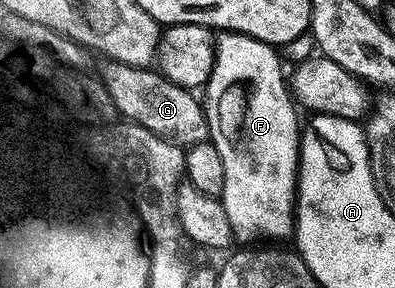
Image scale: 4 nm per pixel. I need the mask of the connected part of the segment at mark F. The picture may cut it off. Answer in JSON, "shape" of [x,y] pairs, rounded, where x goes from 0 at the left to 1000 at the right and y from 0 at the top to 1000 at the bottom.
{"shape":[[[565,108],[559,118],[549,125],[547,135],[547,174],[542,181],[542,236],[537,240],[537,253],[532,257],[532,278],[524,281],[522,299],[516,306],[516,326],[522,326],[522,344],[516,330],[516,382],[522,392],[522,438],[527,444],[527,483],[529,493],[537,493],[547,503],[547,517],[557,531],[557,559],[567,559],[567,656],[559,670],[559,698],[567,712],[570,740],[577,747],[580,781],[585,788],[585,819],[590,833],[608,851],[638,851],[643,837],[653,837],[658,830],[699,830],[704,823],[719,823],[732,806],[734,813],[747,799],[749,788],[749,667],[754,656],[754,503],[759,493],[759,413],[754,427],[754,399],[744,389],[749,382],[749,358],[739,340],[737,319],[729,313],[729,288],[722,274],[714,278],[714,226],[719,229],[716,208],[709,201],[706,181],[696,174],[686,153],[663,149],[656,135],[643,135],[635,122],[603,122],[595,108]]]}

